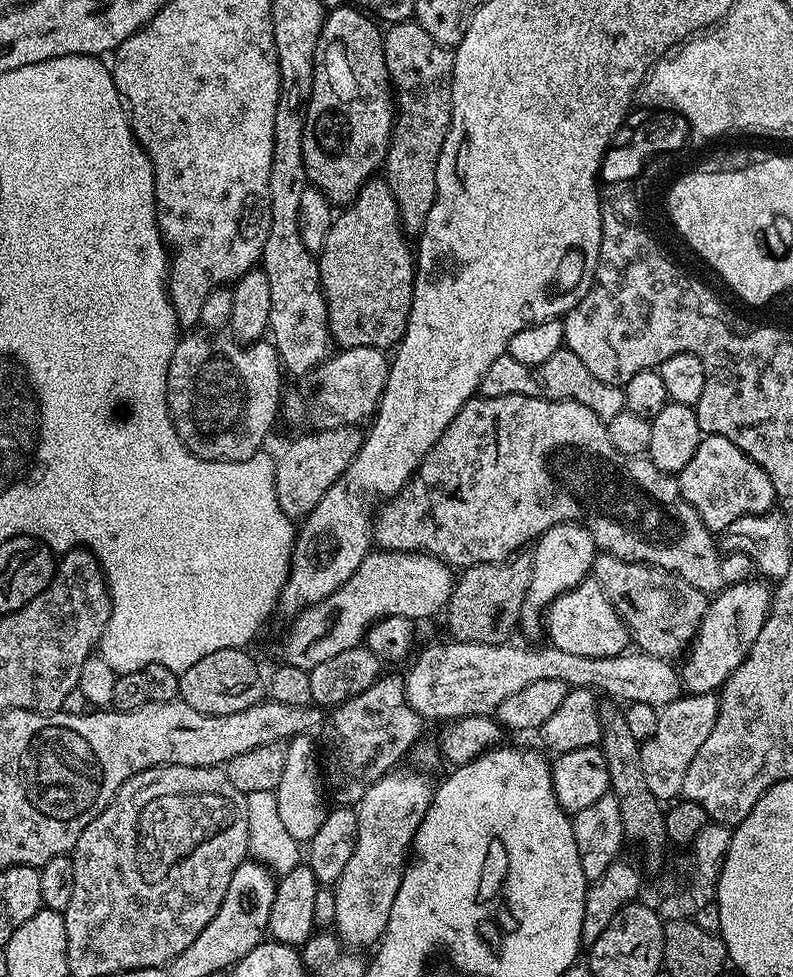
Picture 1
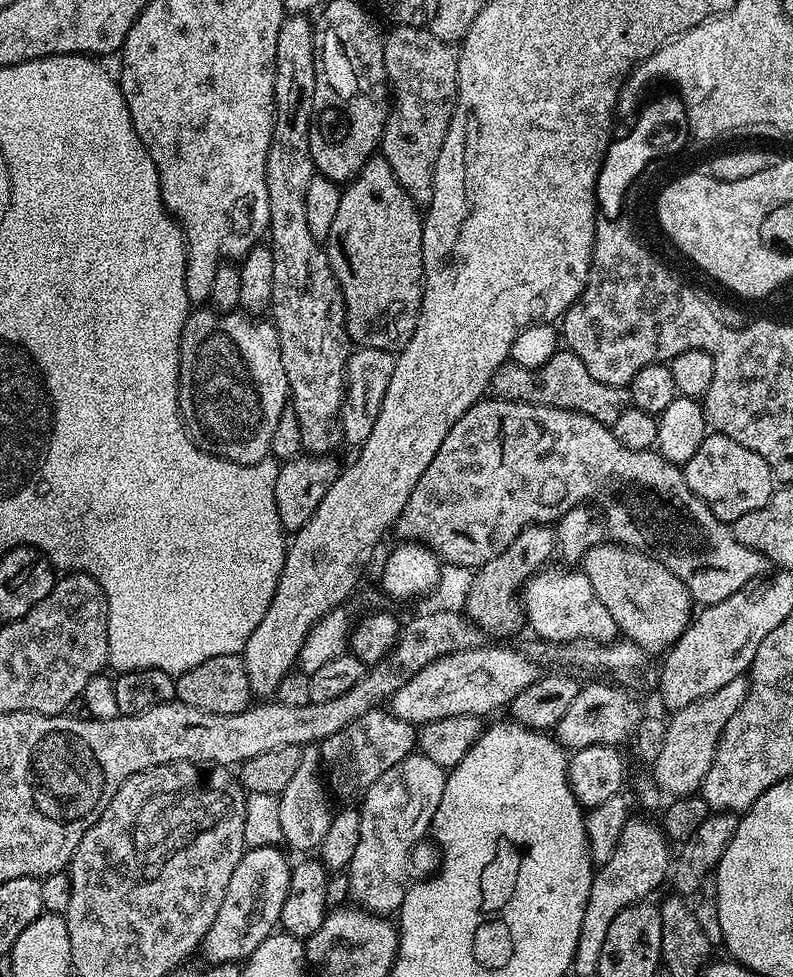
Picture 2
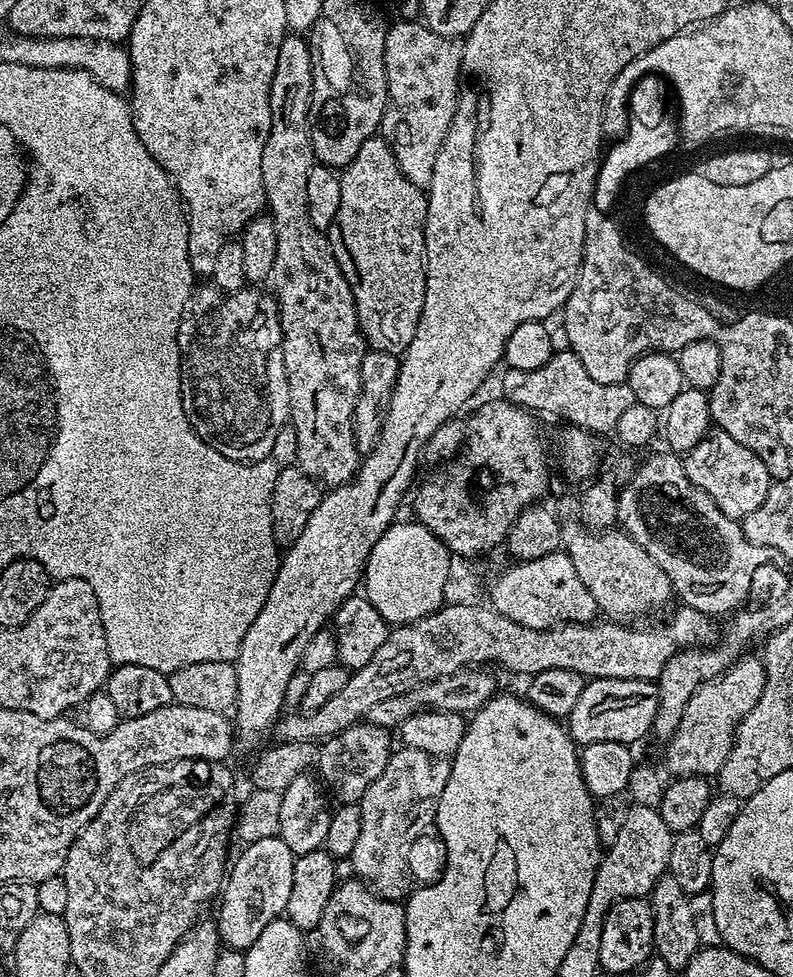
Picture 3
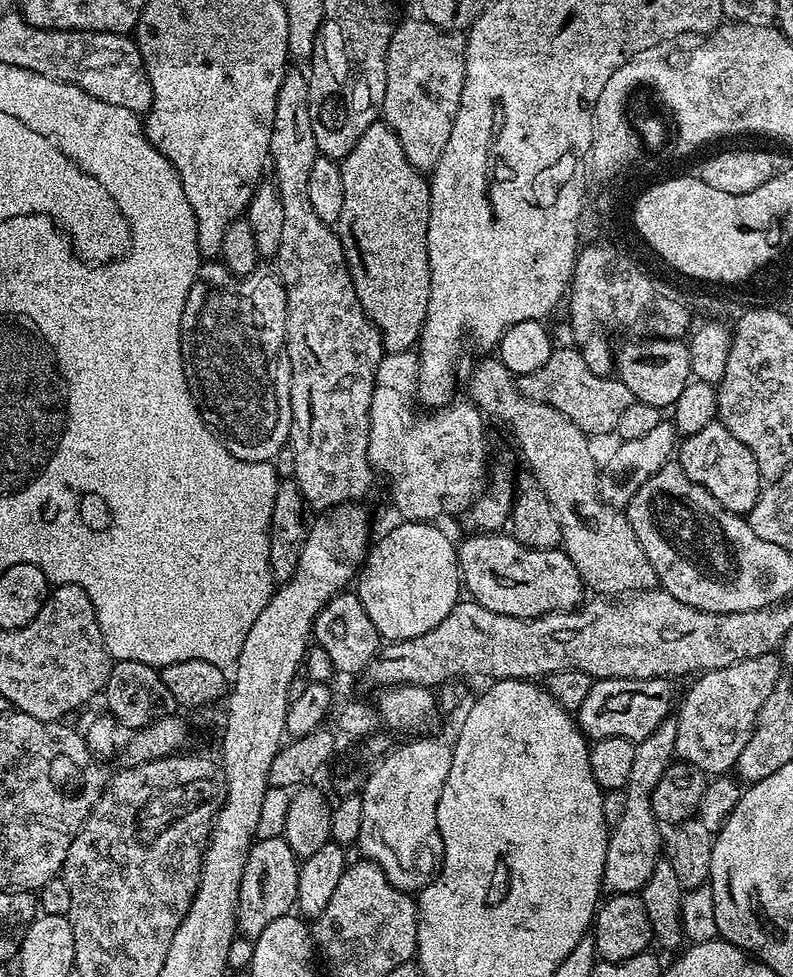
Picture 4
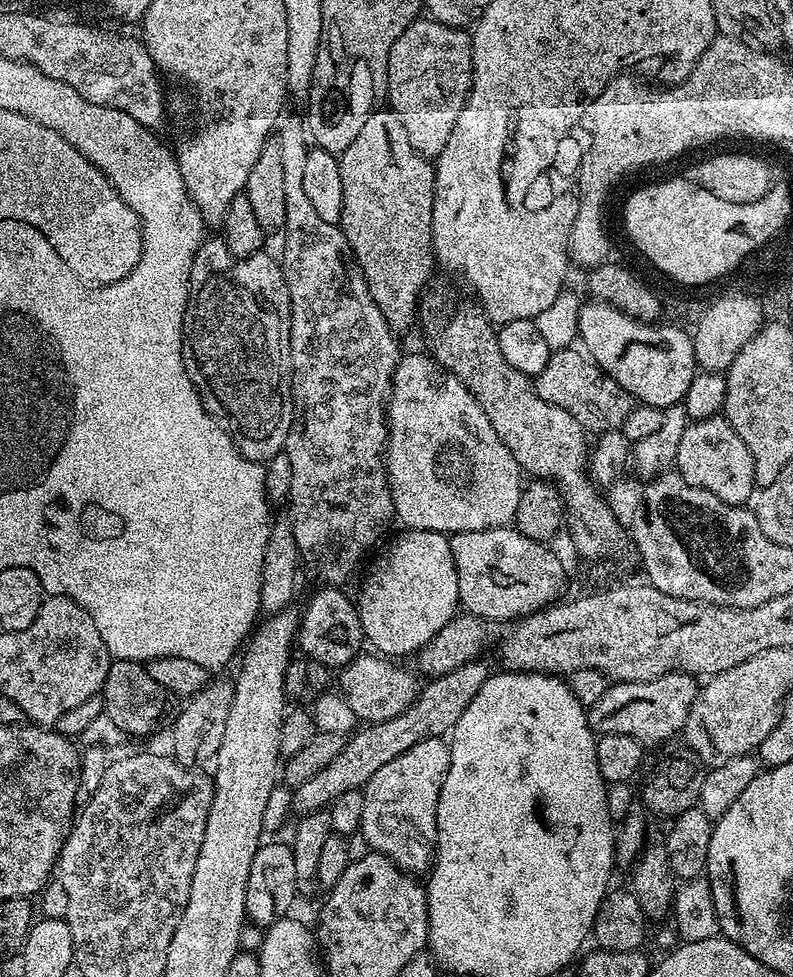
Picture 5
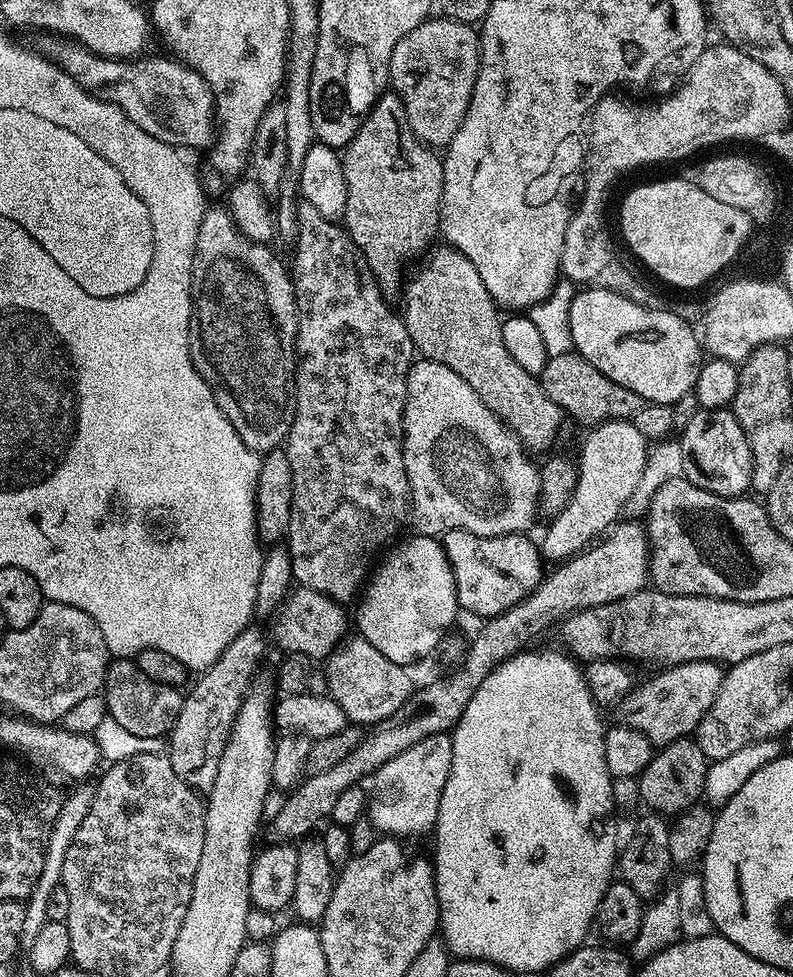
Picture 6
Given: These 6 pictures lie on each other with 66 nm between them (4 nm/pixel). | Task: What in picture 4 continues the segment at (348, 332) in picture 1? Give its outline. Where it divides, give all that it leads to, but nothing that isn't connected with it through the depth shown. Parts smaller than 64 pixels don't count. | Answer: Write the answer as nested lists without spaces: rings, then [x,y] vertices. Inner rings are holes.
[[[383,122],[372,124],[358,138],[354,150],[340,164],[342,174],[342,214],[334,225],[344,251],[348,269],[362,302],[362,310],[380,331],[385,353],[406,352],[417,347],[426,322],[430,302],[430,262],[428,261],[428,223],[432,189],[425,173],[419,172],[402,154],[402,142]]]

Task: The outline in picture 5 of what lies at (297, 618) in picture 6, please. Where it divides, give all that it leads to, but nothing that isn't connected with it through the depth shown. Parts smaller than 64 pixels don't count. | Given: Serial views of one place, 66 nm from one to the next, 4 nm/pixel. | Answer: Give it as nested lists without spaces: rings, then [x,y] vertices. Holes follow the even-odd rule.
[[[336,586],[321,587],[321,592],[316,592],[308,600],[308,605],[298,616],[298,648],[308,660],[317,660],[333,670],[345,666],[361,655],[365,647],[364,631],[360,621],[360,609],[357,601],[352,600]]]

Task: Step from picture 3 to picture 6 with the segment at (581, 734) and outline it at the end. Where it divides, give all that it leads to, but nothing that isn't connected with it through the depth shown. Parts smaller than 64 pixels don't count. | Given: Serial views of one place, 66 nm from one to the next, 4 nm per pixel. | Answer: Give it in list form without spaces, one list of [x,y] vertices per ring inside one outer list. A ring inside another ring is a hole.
[[[695,660],[673,664],[657,672],[660,673],[653,680],[637,683],[628,691],[626,698],[616,704],[614,720],[615,723],[642,730],[654,746],[663,746],[695,733],[722,686],[725,669],[715,660]]]

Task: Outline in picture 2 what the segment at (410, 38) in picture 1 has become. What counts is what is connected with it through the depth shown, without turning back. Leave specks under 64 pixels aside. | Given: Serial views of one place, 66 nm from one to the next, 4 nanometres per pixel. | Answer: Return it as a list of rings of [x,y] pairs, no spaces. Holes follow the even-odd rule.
[[[397,24],[391,31],[384,38],[384,65],[390,85],[390,111],[379,151],[390,162],[390,170],[394,170],[394,178],[398,178],[402,190],[410,194],[416,205],[427,206],[434,198],[434,170],[456,109],[456,79],[460,57],[449,41],[438,38],[426,26]]]

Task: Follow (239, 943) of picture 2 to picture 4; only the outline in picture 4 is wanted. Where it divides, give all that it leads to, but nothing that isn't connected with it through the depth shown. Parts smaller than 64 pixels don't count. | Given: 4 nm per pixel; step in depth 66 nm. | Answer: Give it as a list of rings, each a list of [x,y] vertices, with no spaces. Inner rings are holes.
[[[275,836],[253,843],[252,849],[248,851],[248,861],[242,870],[242,882],[238,890],[236,926],[241,937],[258,937],[262,930],[266,930],[266,926],[270,926],[270,922],[274,922],[274,918],[282,918],[293,911],[299,873],[298,858],[283,838]]]

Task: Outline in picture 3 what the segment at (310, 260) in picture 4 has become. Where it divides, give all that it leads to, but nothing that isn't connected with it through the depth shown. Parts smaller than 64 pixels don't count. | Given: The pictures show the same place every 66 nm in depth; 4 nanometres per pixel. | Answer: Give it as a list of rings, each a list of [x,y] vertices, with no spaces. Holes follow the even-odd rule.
[[[289,34],[284,37],[282,47],[278,49],[278,66],[274,66],[274,82],[270,86],[270,134],[266,138],[266,150],[262,150],[262,186],[264,187],[264,198],[267,211],[274,222],[274,230],[278,234],[278,254],[274,257],[274,270],[270,277],[270,284],[273,284],[276,305],[280,308],[280,328],[284,332],[284,345],[282,354],[284,355],[284,365],[286,366],[286,378],[288,379],[288,389],[290,390],[290,425],[297,431],[298,452],[297,465],[300,471],[306,473],[311,480],[319,482],[324,486],[339,486],[350,484],[356,478],[356,471],[360,469],[362,453],[356,444],[356,401],[360,398],[360,367],[364,361],[366,351],[366,341],[364,335],[360,333],[358,326],[358,314],[354,306],[354,294],[338,266],[338,262],[332,253],[332,247],[327,235],[321,229],[316,228],[310,222],[310,210],[306,206],[306,174],[311,170],[313,164],[317,163],[315,154],[312,153],[312,119],[310,118],[310,106],[312,105],[312,95],[314,94],[314,48],[307,44],[307,39],[301,38],[296,34]]]

